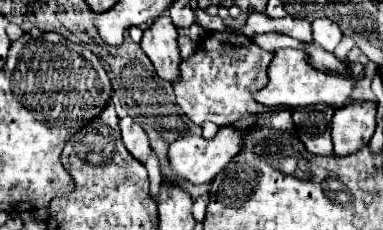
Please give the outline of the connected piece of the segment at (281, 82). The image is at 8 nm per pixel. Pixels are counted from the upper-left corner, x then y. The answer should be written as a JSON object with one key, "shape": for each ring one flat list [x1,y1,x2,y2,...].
{"shape":[[280,49,274,53,274,59,268,65,268,85,254,93,254,99,258,103,262,103,264,107,306,107,306,105,316,105,316,103,334,103,334,105,344,105,350,99,350,93,354,89,354,85,362,79,362,65,360,63,352,63,352,71,356,75,354,77,340,77,340,75,330,75,330,73,322,73,316,71,314,67,310,67,304,59,304,53,300,49]]}

